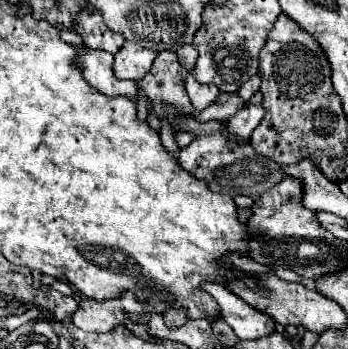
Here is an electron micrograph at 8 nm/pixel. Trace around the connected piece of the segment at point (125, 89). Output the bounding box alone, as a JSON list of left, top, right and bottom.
[74,46,138,104]

